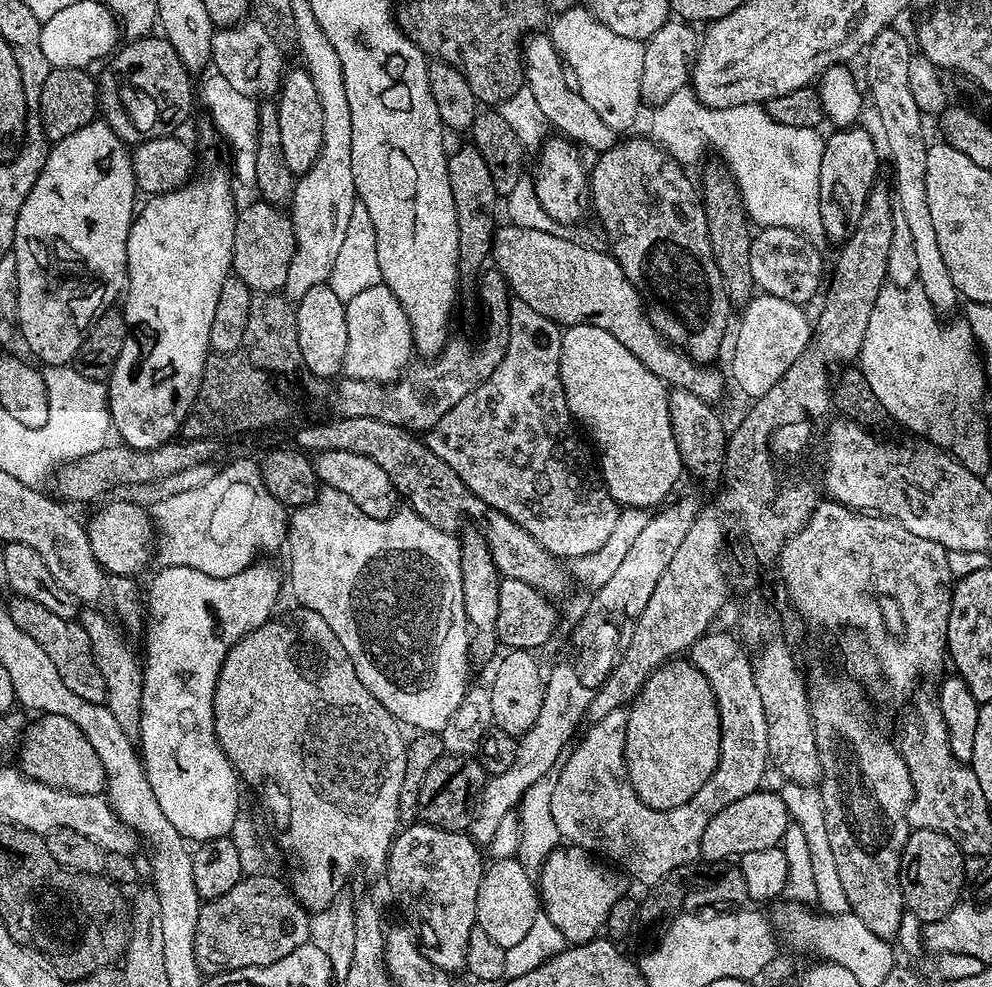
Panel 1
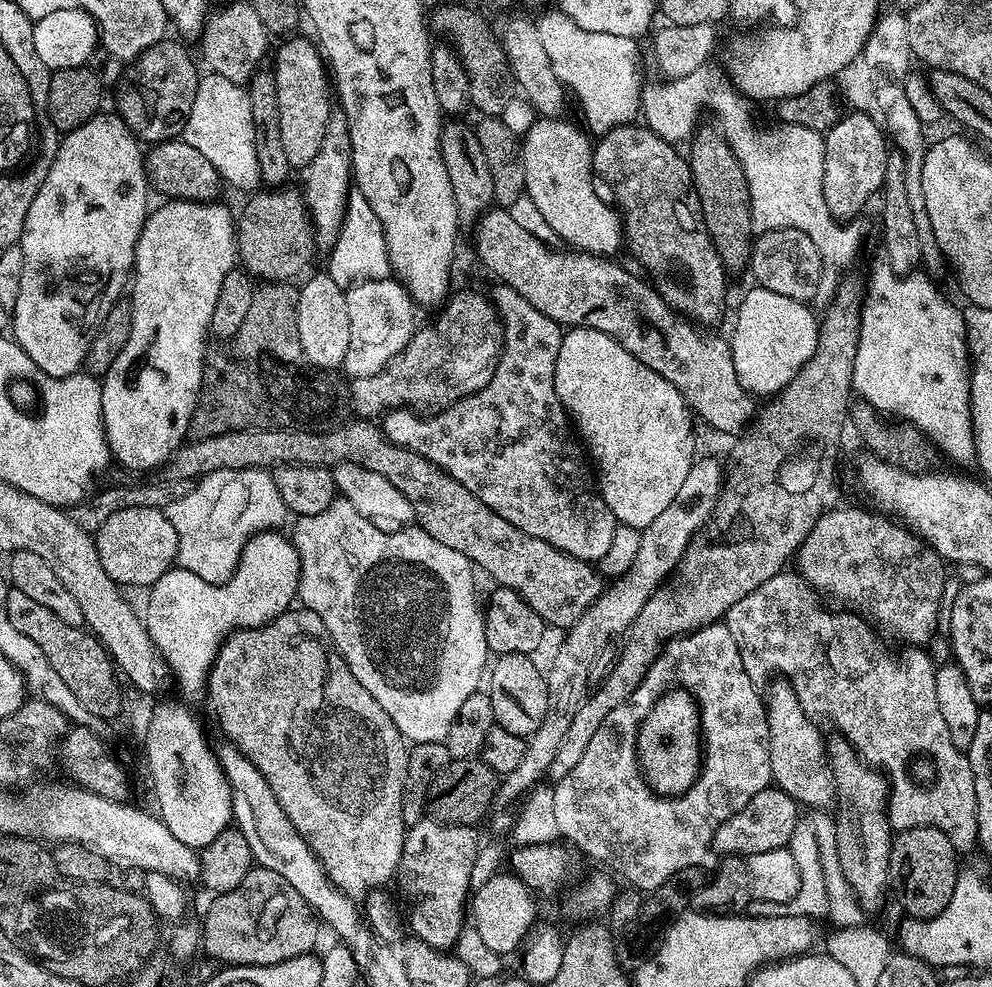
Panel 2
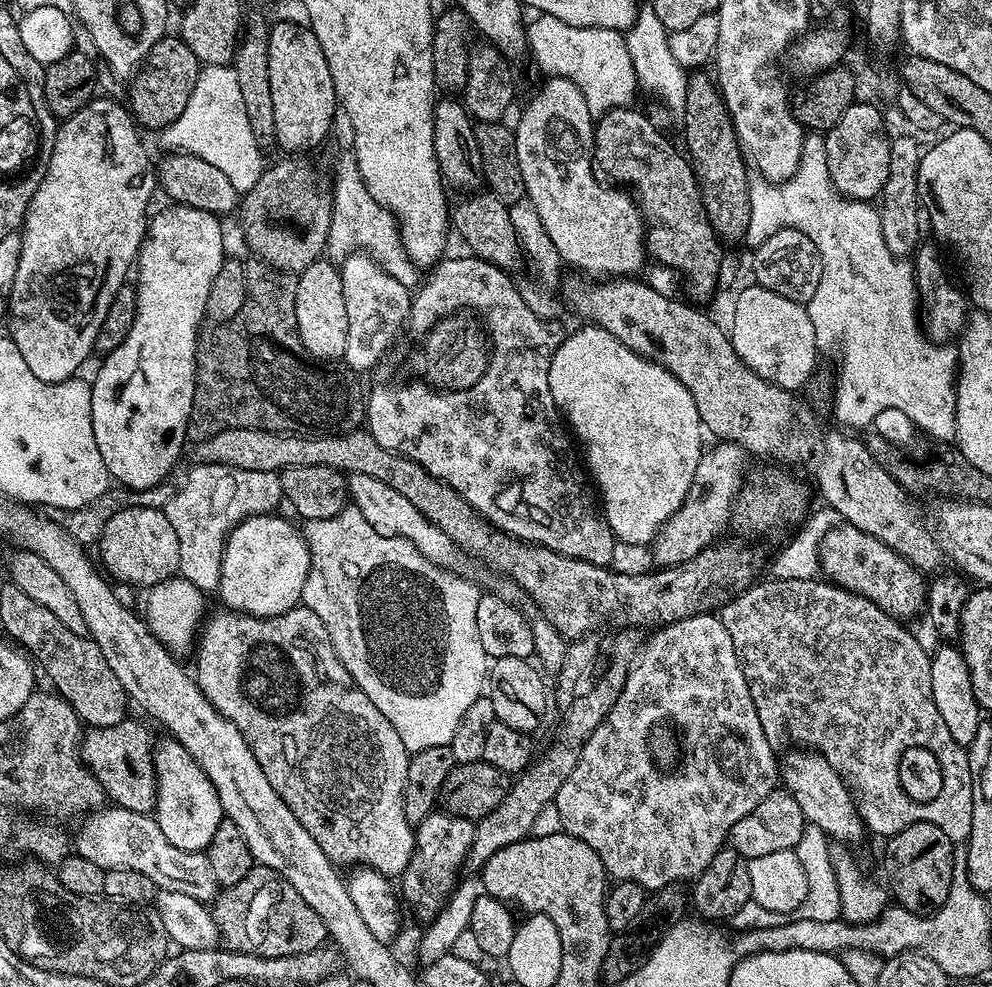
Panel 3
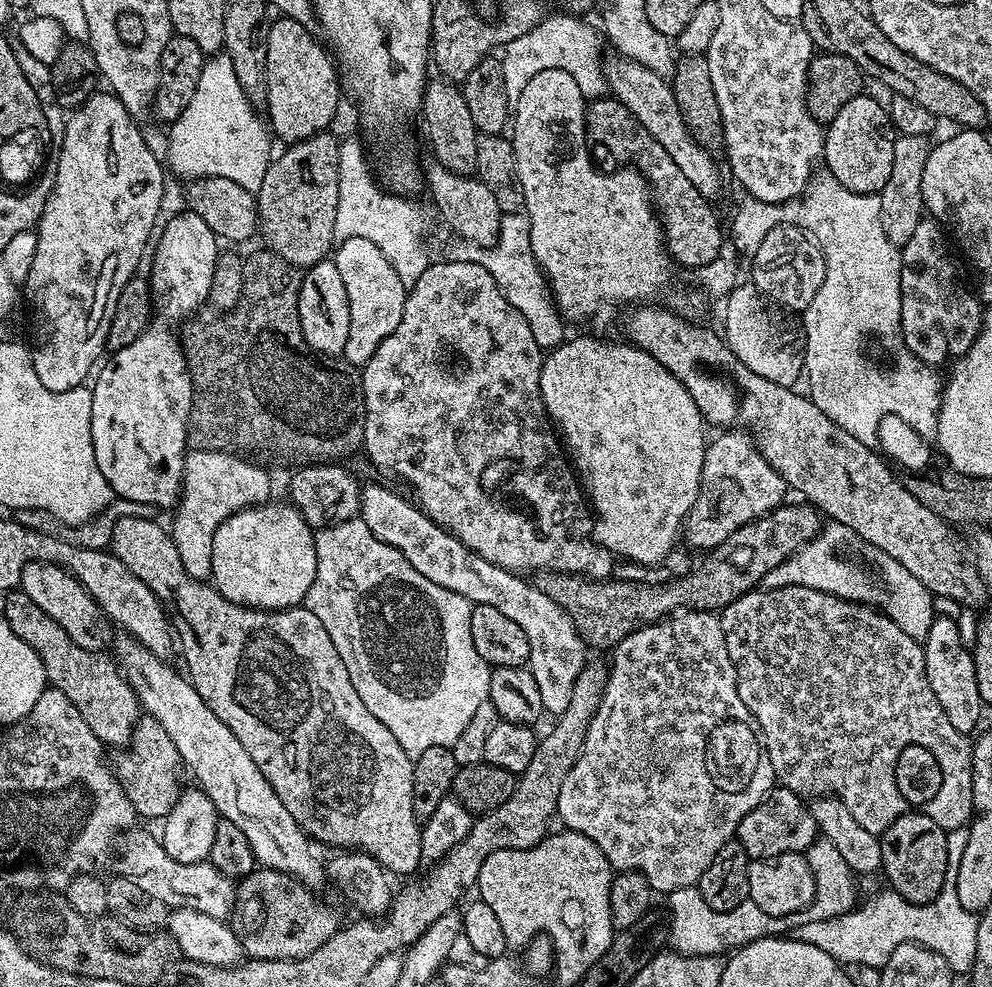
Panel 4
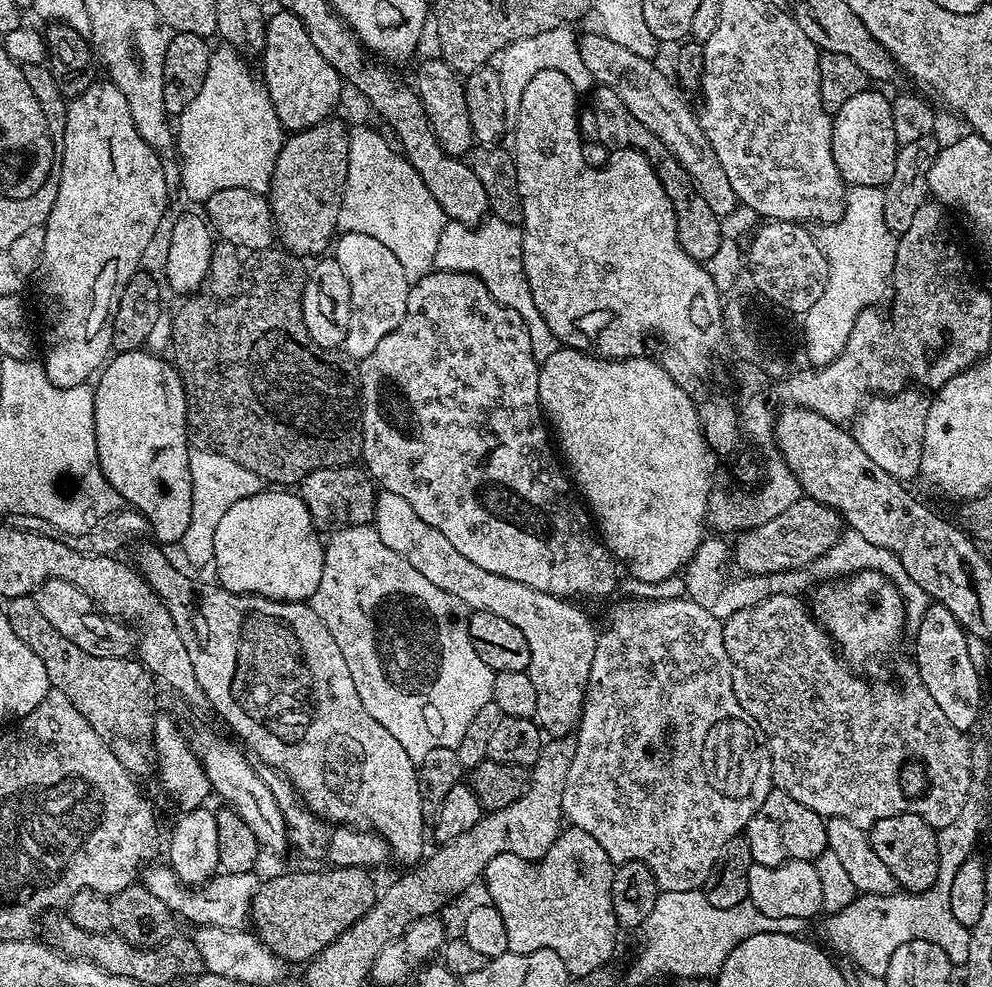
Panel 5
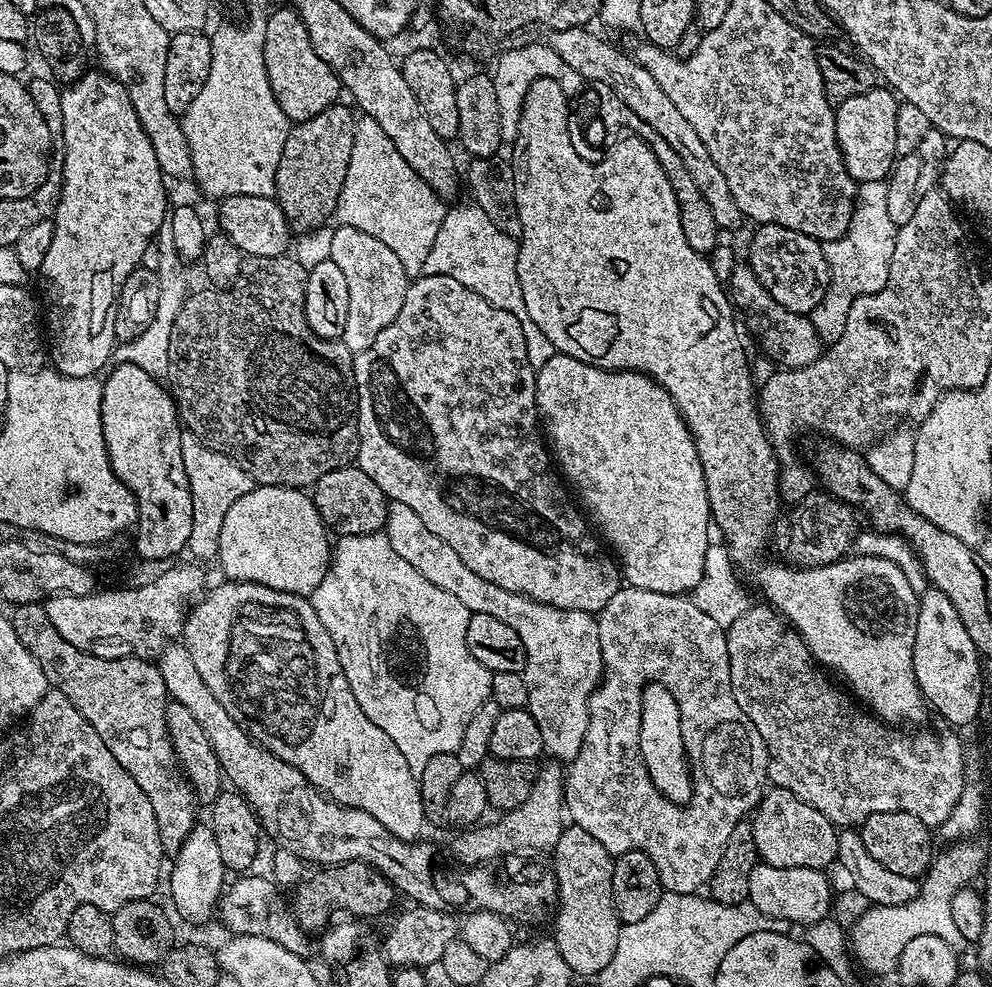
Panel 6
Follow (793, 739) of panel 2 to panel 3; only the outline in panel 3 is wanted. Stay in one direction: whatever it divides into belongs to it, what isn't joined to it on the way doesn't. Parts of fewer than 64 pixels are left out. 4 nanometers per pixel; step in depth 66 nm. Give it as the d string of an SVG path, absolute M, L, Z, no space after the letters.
M796 750L782 760L782 784L792 795L794 802L802 806L802 814L807 823L818 826L837 845L855 846L866 836L864 821L861 820L856 801L848 791L844 780L826 762L826 758L815 750Z

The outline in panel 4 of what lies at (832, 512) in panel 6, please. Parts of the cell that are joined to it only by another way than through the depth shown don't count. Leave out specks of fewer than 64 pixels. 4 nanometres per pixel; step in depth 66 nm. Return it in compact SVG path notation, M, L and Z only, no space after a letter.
M785 502L767 516L751 520L746 526L734 530L726 542L711 549L700 565L689 567L683 575L668 578L665 584L652 584L638 580L590 580L571 572L545 571L535 577L536 587L554 598L580 631L585 645L608 644L614 646L620 637L628 636L645 624L656 624L675 613L685 610L719 613L742 594L753 591L774 570L774 566L790 558L822 531L822 516L811 504Z

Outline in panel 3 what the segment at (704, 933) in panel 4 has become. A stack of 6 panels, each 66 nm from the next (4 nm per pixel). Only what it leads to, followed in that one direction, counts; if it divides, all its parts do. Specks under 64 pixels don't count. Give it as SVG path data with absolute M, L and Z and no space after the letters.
M805 823L802 837L796 843L794 851L798 854L798 860L806 875L807 892L805 901L796 910L786 914L778 914L777 911L764 910L758 902L752 899L742 906L738 913L730 917L735 931L748 931L750 929L766 929L769 926L785 925L789 922L800 922L803 919L813 919L818 922L834 921L841 917L840 890L836 874L834 874L832 844L824 830L810 823Z

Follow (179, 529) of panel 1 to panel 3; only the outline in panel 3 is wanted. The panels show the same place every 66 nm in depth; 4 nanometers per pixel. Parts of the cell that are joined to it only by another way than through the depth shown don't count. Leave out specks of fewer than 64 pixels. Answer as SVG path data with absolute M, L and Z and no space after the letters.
M196 464L188 472L188 481L170 500L174 534L178 534L181 577L185 576L200 592L215 593L220 586L224 545L235 526L249 516L267 516L282 504L280 478L275 472L238 470L221 464Z

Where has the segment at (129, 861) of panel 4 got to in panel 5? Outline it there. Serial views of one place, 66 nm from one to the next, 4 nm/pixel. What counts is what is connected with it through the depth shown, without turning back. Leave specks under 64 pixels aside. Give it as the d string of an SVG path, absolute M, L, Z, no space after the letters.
M148 866L142 872L142 884L154 894L154 898L162 898L166 906L177 917L186 919L192 926L205 928L235 928L243 929L249 923L252 910L252 899L258 887L257 873L255 871L242 874L230 874L221 871L206 883L199 886L189 886L180 883L180 879L171 867L152 868Z

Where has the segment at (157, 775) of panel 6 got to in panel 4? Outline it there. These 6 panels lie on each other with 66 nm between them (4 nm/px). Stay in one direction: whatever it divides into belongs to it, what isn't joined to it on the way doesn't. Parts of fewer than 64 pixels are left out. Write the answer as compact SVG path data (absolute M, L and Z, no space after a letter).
M13 590L3 593L2 600L2 614L10 630L14 630L14 634L18 634L18 638L22 638L22 642L26 642L26 646L30 646L38 658L42 658L49 685L62 690L62 694L74 702L78 714L86 718L86 726L94 730L101 744L127 745L142 709L140 700L128 679L117 668L115 659L109 658L103 651L91 652L78 646L78 642L72 641L70 634L66 634L66 630L62 630L62 626L58 626L58 622L54 622L54 618L50 618L50 614L43 612L33 600L26 598L24 592Z

